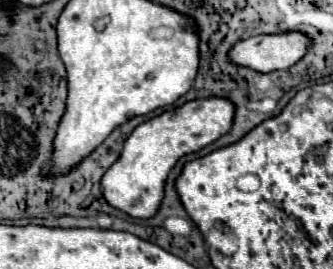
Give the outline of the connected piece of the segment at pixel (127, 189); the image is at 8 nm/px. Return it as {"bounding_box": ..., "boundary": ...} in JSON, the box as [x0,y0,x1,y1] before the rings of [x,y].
{"bounding_box":[101,97,235,217],"boundary":[[[207,97],[187,101],[181,107],[163,111],[161,115],[137,125],[133,133],[127,137],[121,157],[103,175],[101,185],[107,203],[125,211],[131,217],[155,215],[163,197],[165,177],[177,163],[177,159],[187,153],[199,151],[201,147],[225,135],[233,125],[233,117],[235,117],[235,103],[231,99]]]}

